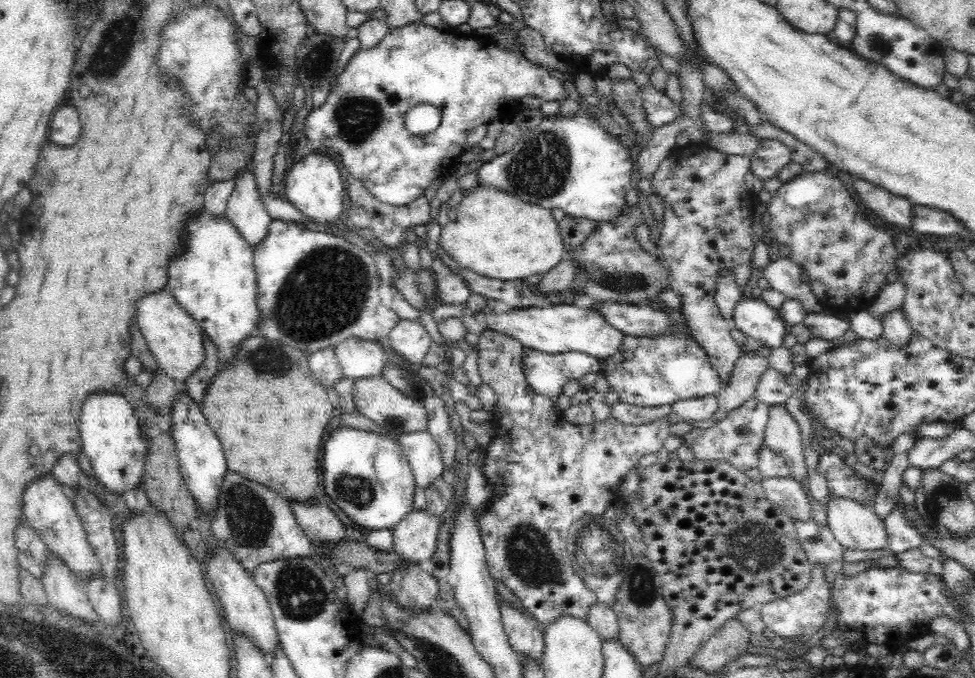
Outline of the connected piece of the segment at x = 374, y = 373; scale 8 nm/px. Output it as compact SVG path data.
M348 338L346 342L338 344L334 350L346 378L352 378L352 380L378 378L384 370L386 354L378 342Z

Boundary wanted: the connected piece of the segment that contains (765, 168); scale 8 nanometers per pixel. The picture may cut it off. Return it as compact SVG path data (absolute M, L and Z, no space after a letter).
M762 140L758 150L752 154L752 164L750 170L760 178L760 180L770 180L778 176L782 168L786 168L794 160L794 152L782 144L780 140Z

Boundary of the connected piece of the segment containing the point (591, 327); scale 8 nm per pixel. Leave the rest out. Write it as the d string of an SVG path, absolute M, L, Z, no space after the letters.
M542 304L536 308L526 310L512 310L502 314L490 314L486 316L486 330L502 332L512 336L514 340L522 342L526 348L534 348L538 352L546 354L564 354L564 352L584 352L588 356L594 356L596 360L606 360L622 348L622 340L626 338L624 332L610 326L606 318L596 312L594 308L578 308L572 304Z

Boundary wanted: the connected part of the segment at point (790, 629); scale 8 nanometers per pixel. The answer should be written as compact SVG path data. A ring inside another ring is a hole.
M814 566L812 570L812 582L802 588L802 592L796 592L792 596L774 600L774 602L766 602L764 606L760 606L758 610L762 612L762 620L766 622L766 628L770 628L772 632L776 632L782 638L792 638L792 636L814 636L830 618L830 584L824 582L824 566Z

